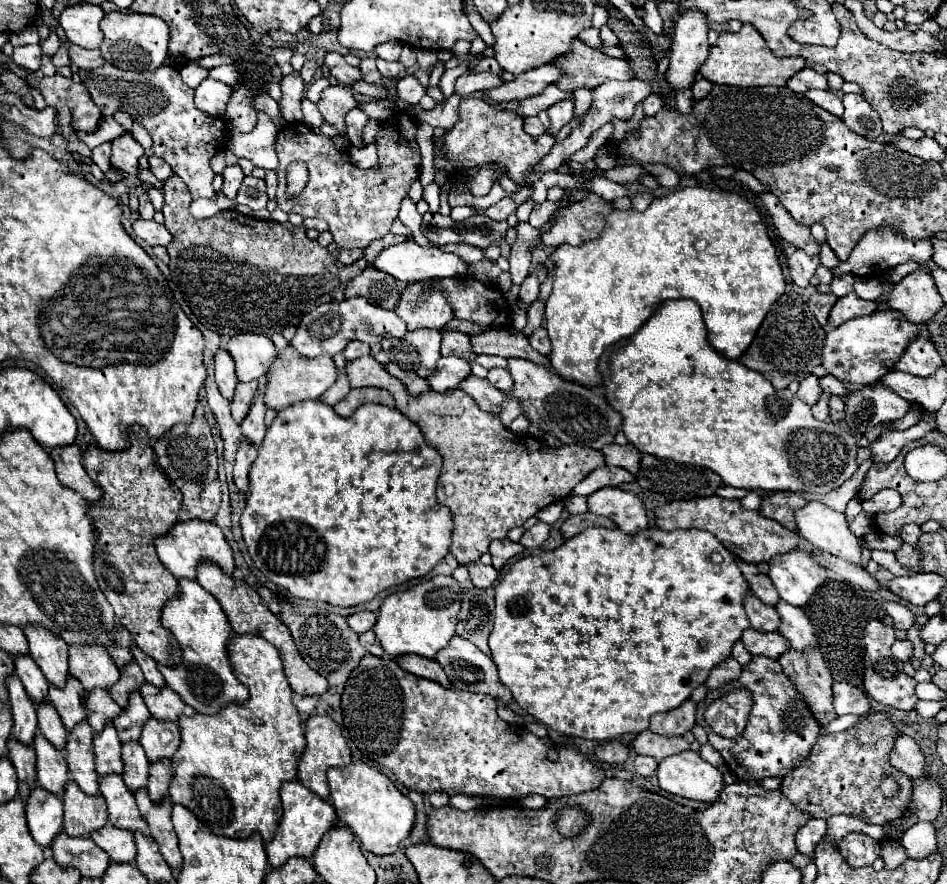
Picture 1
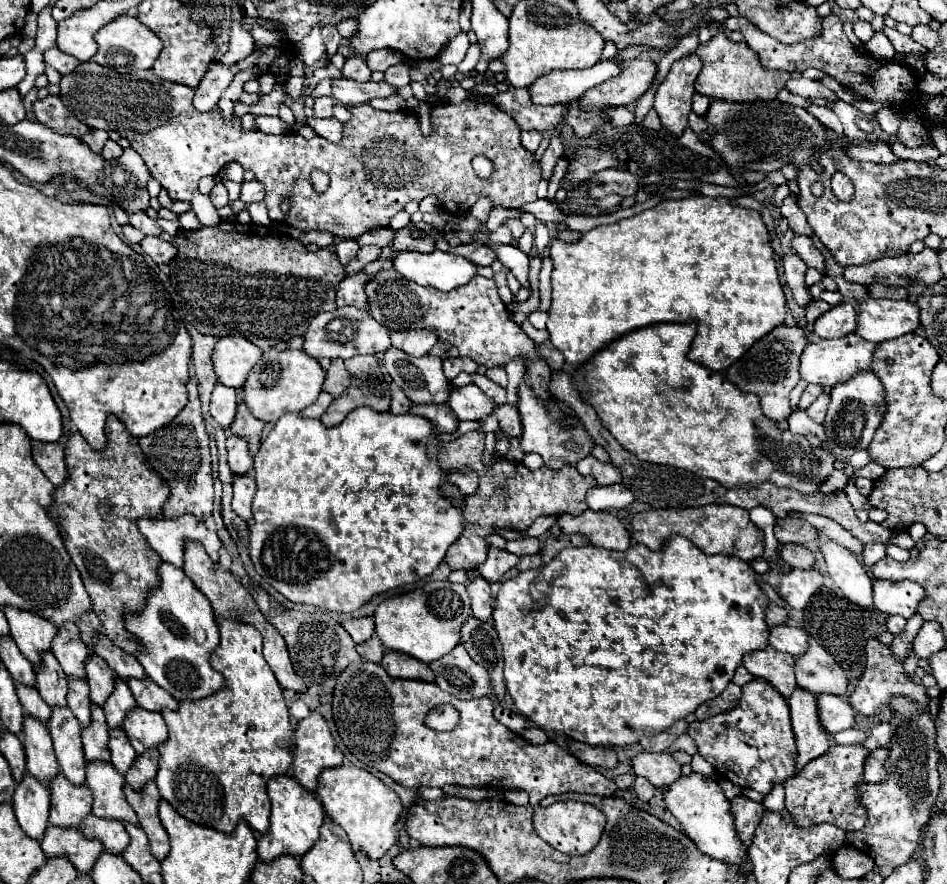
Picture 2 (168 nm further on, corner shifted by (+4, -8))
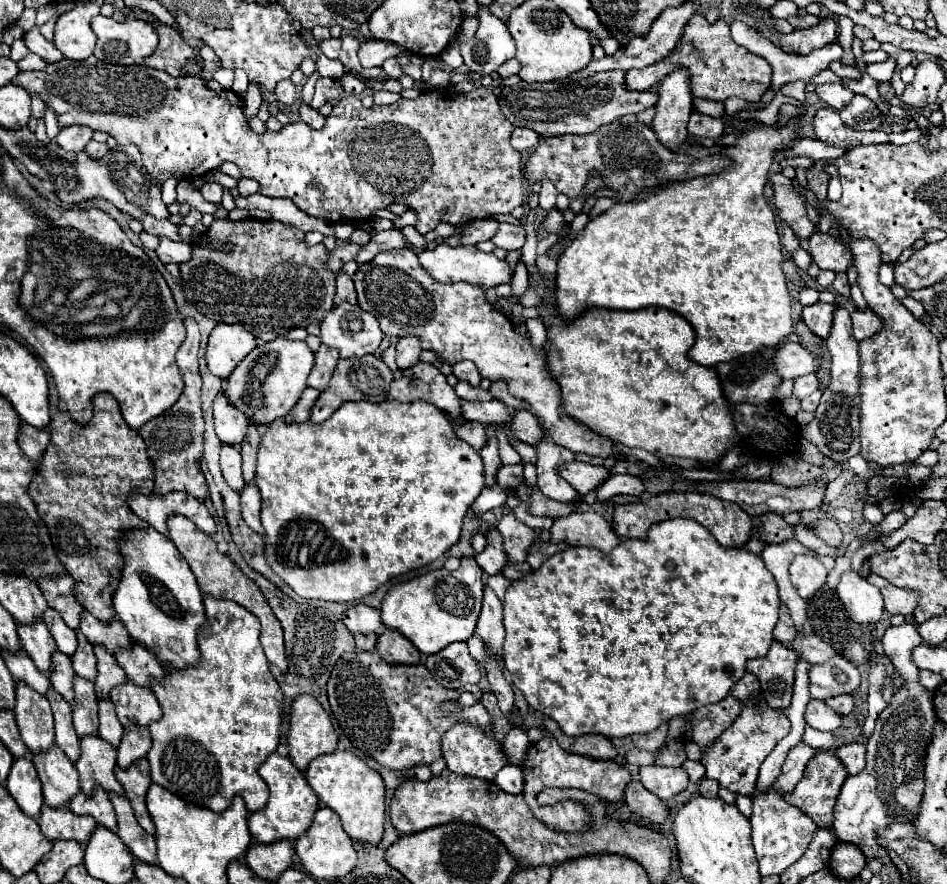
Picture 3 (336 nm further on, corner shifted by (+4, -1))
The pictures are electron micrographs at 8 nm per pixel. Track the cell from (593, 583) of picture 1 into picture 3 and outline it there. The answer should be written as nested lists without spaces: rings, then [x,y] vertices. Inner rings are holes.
[[[667,519],[651,525],[649,539],[621,539],[621,543],[611,551],[603,553],[593,547],[569,547],[561,553],[551,555],[537,571],[527,573],[519,581],[513,581],[503,599],[503,625],[507,631],[503,643],[503,663],[513,677],[513,685],[525,695],[529,707],[547,717],[555,719],[565,735],[579,737],[587,733],[599,733],[605,737],[627,737],[633,733],[649,733],[661,723],[671,721],[677,715],[689,715],[691,711],[715,703],[731,691],[731,687],[743,677],[747,659],[761,657],[767,653],[773,641],[773,627],[777,623],[779,595],[773,575],[765,569],[759,555],[747,549],[725,549],[711,533],[691,519]]]

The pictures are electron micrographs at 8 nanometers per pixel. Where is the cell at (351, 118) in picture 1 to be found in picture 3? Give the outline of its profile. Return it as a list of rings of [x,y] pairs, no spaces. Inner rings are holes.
[[[301,105],[299,115],[301,115],[301,119],[303,119],[311,129],[321,129],[321,127],[325,125],[325,117],[323,117],[317,109],[313,109],[313,107],[309,107],[309,105]]]

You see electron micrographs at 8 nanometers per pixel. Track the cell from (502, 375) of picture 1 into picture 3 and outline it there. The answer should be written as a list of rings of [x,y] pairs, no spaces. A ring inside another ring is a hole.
[[[459,381],[455,387],[455,393],[457,393],[457,397],[467,399],[467,401],[489,401],[489,399],[493,399],[491,391],[467,385],[467,381]]]

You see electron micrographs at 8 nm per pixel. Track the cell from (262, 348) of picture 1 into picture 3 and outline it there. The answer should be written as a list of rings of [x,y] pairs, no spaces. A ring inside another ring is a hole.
[[[217,325],[209,335],[205,351],[209,371],[219,379],[227,379],[255,345],[255,337],[241,325]]]

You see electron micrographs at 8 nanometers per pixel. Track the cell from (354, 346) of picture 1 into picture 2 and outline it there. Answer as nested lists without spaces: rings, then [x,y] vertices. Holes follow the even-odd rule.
[[[355,356],[345,360],[345,368],[351,374],[351,386],[335,398],[321,416],[327,428],[341,424],[353,408],[369,406],[377,412],[385,412],[391,404],[391,390],[375,356]]]

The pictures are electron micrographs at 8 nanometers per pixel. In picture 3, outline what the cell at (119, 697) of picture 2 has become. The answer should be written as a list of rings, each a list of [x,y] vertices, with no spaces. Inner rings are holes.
[[[95,647],[95,655],[97,655],[97,671],[99,671],[99,677],[95,681],[95,693],[99,699],[109,699],[109,691],[125,683],[127,677],[123,669],[117,665],[115,657],[107,653],[103,647]]]

